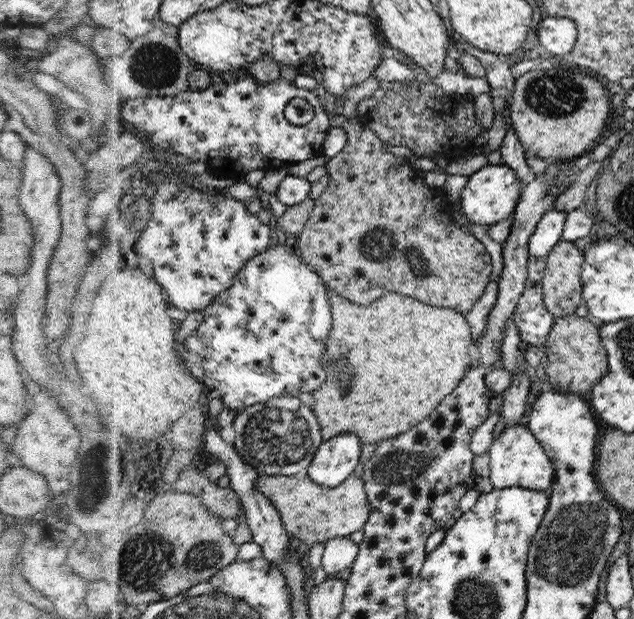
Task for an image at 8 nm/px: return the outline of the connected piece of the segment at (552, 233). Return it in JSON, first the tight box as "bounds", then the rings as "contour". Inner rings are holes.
{"bounds":[527,210,566,259],"contour":[[[551,210],[538,221],[534,234],[529,238],[527,251],[531,257],[547,259],[553,247],[562,239],[566,213]]]}

